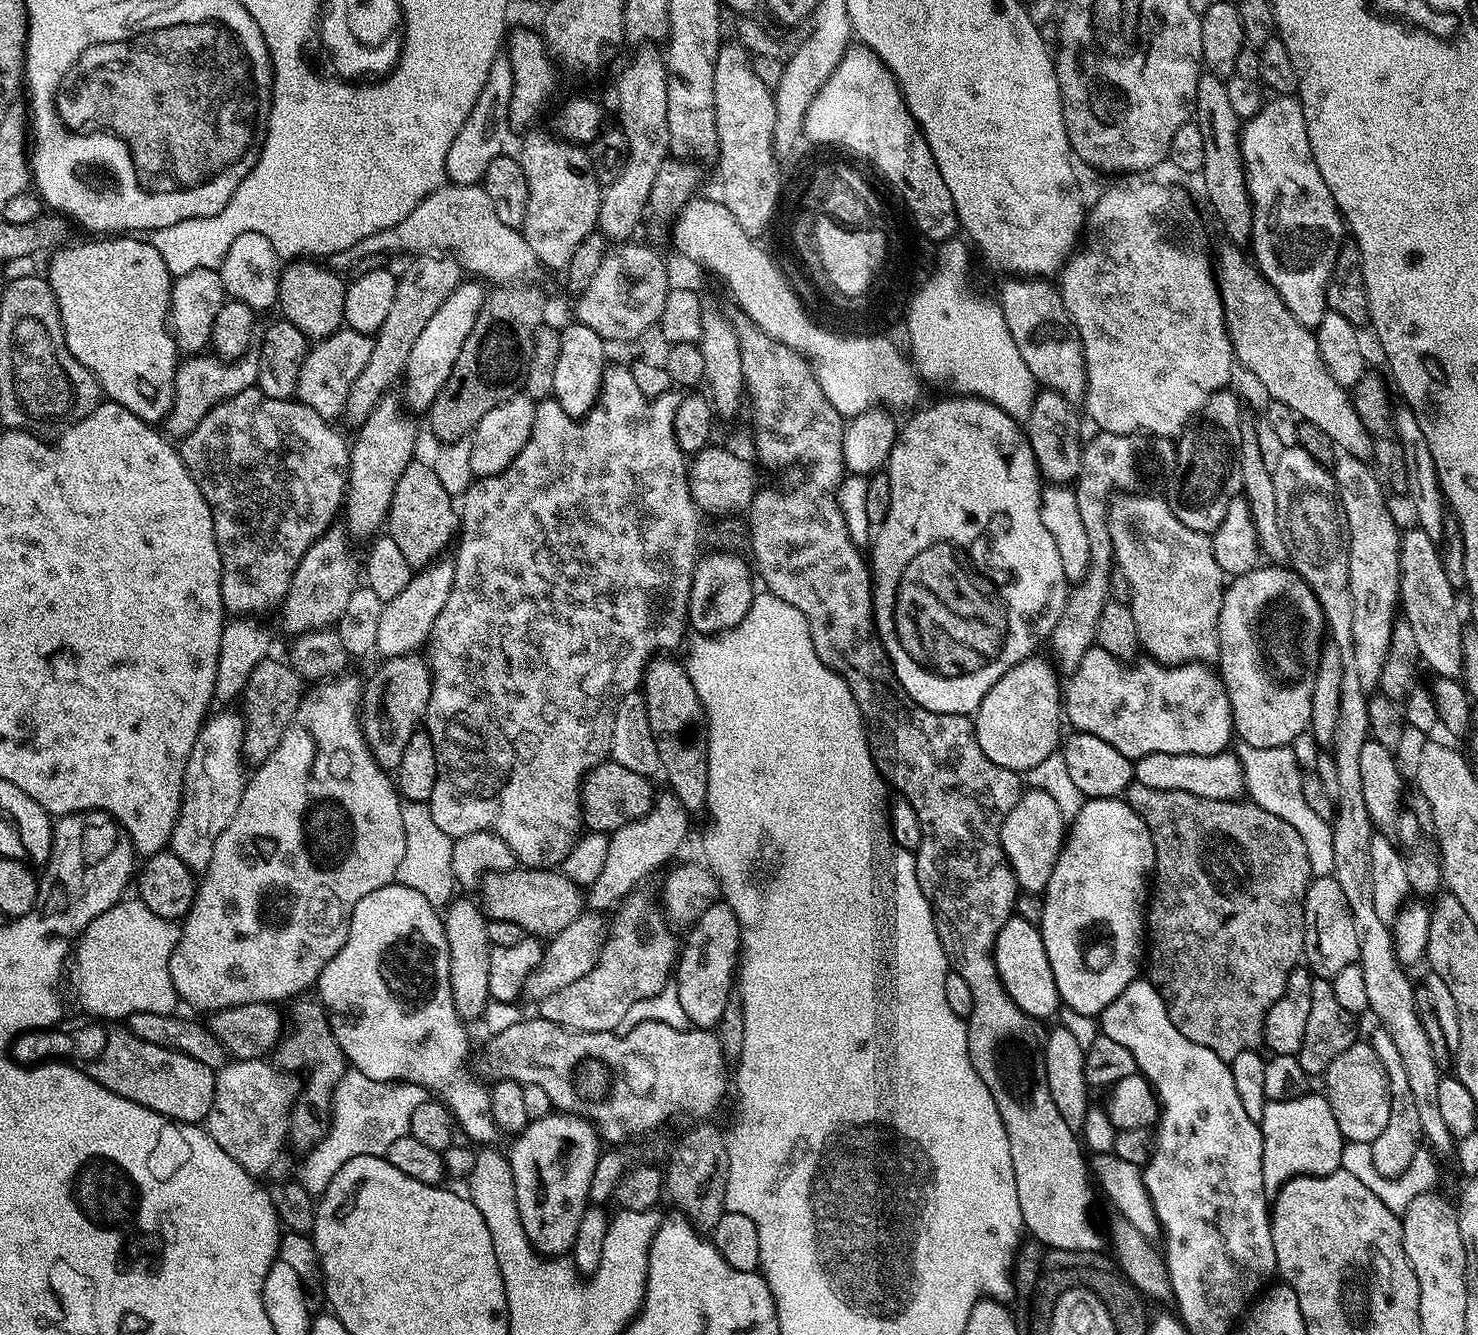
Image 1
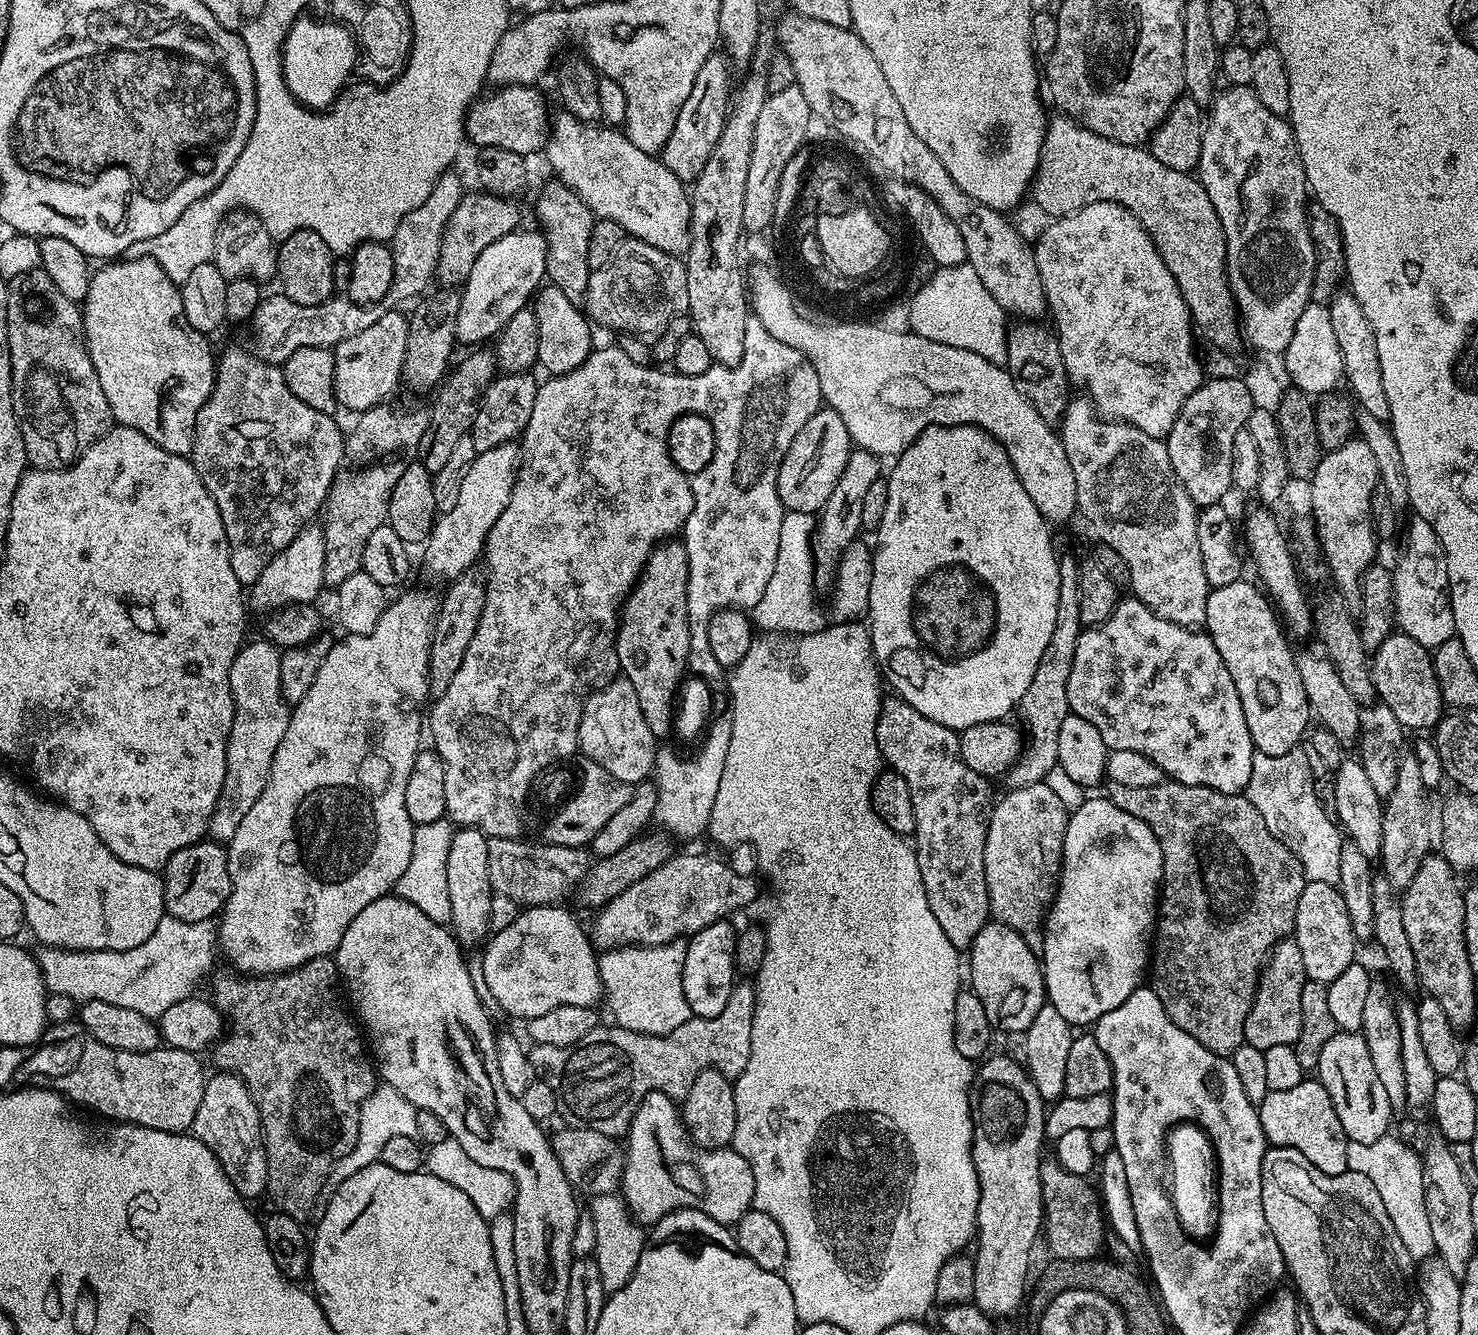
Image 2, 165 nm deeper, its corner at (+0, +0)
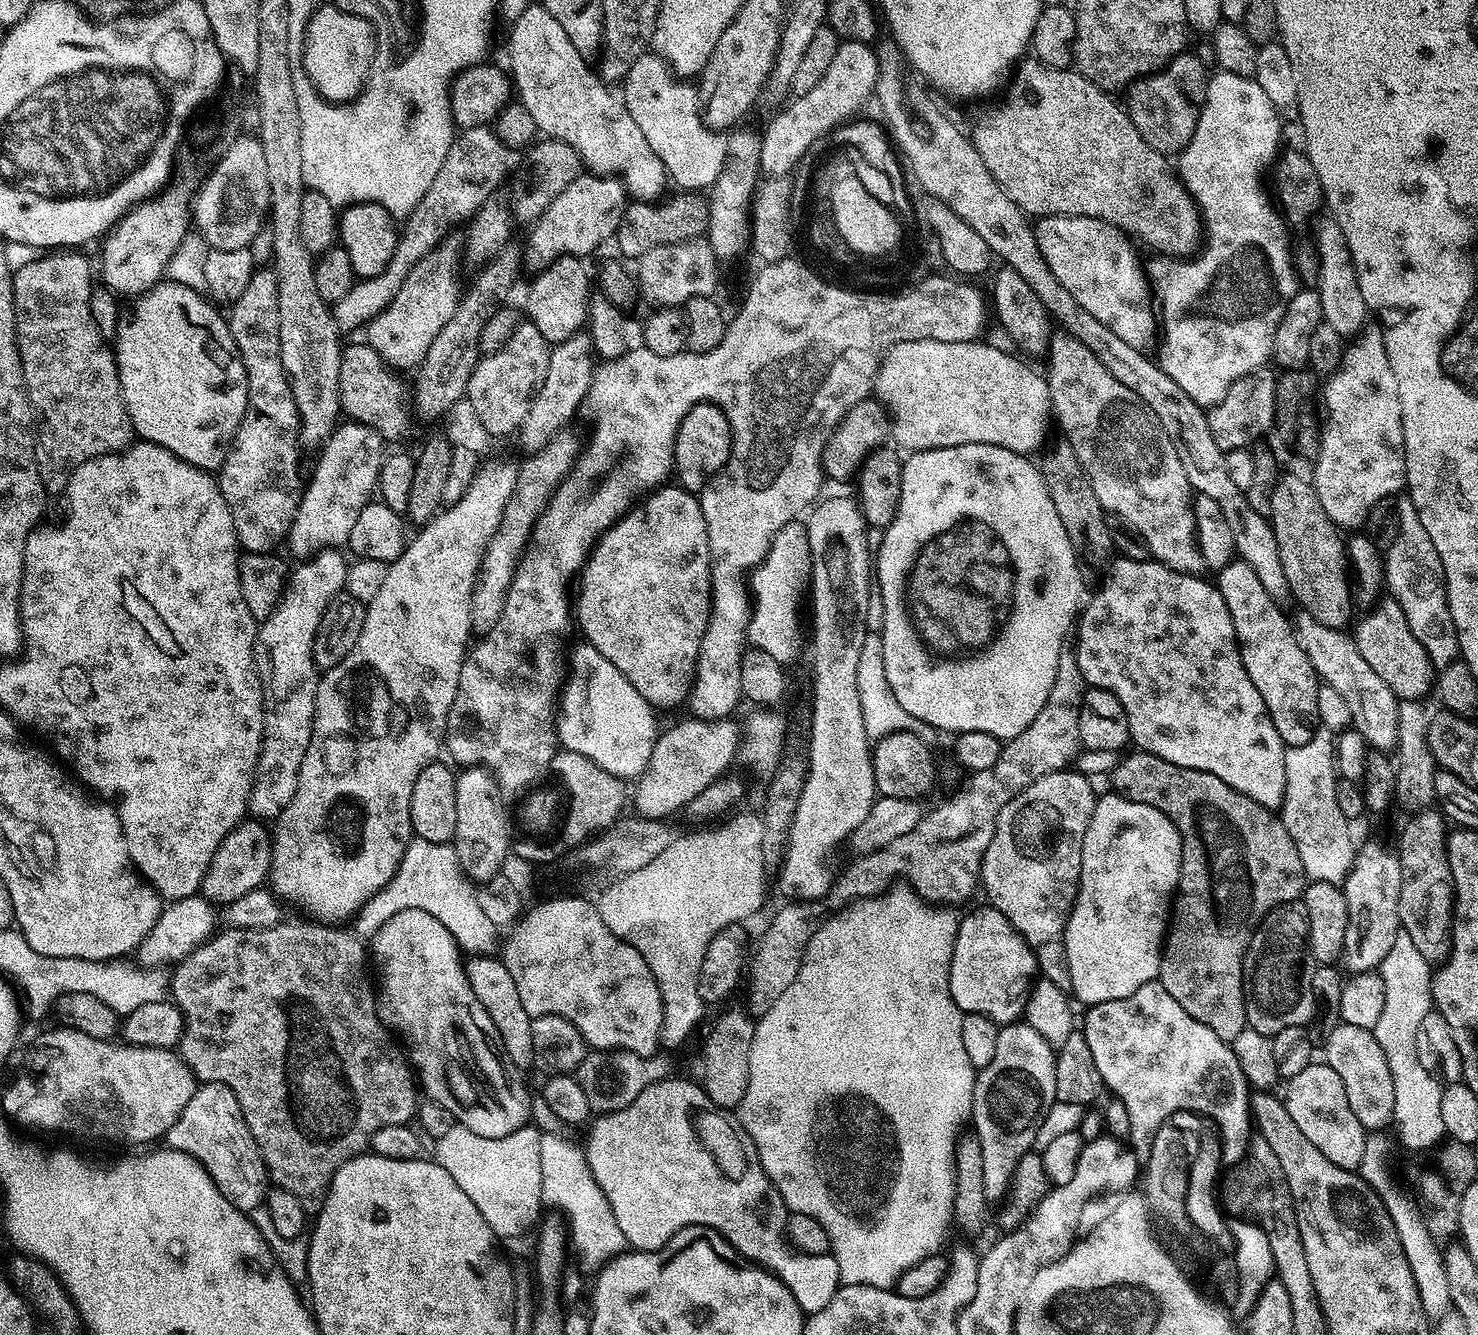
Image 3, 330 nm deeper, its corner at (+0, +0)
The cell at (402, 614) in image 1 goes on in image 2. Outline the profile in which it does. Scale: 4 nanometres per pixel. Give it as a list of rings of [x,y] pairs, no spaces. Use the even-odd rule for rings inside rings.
[[[515,443],[496,446],[474,458],[474,466],[462,481],[462,490],[458,493],[458,503],[451,510],[439,513],[432,535],[423,545],[424,568],[432,576],[443,582],[457,580],[461,574],[473,567],[475,560],[481,559],[484,544],[488,541],[488,532],[502,518],[506,502],[514,490],[516,471],[520,469],[520,450]]]

